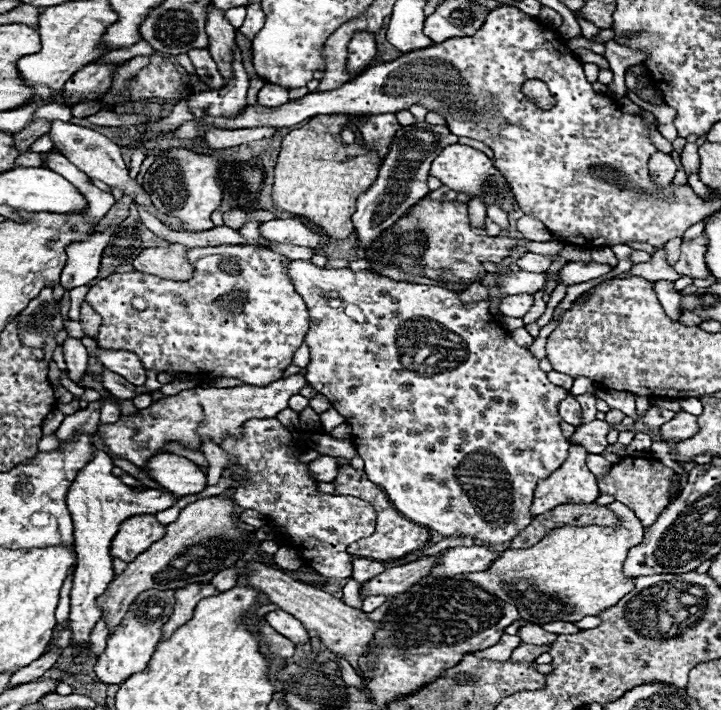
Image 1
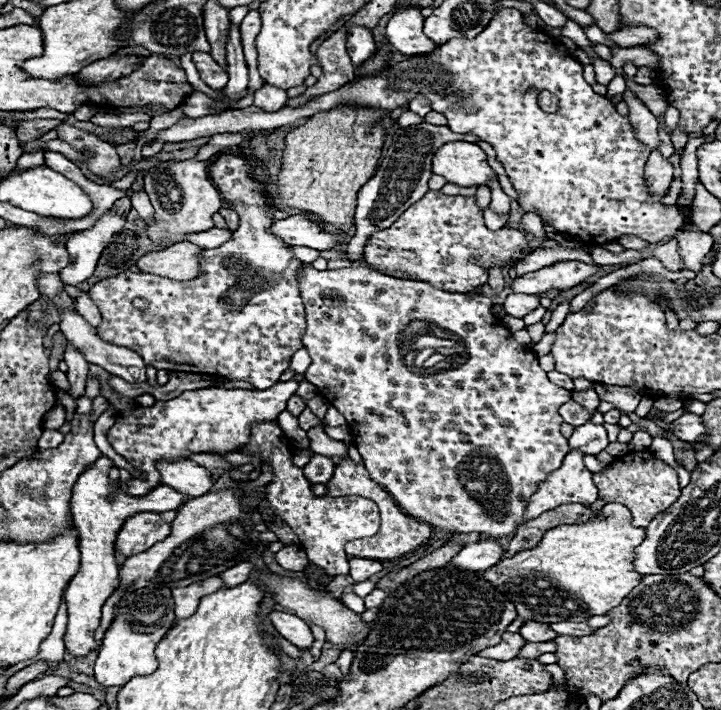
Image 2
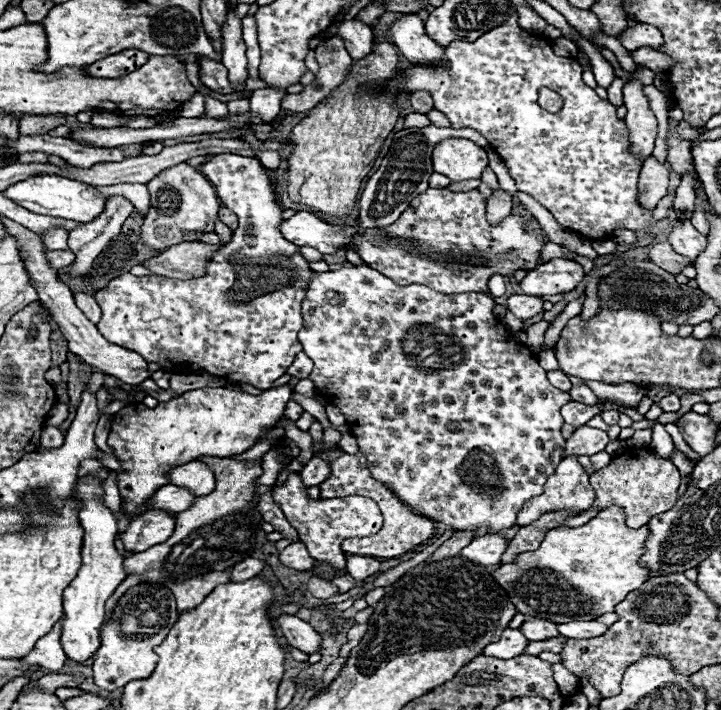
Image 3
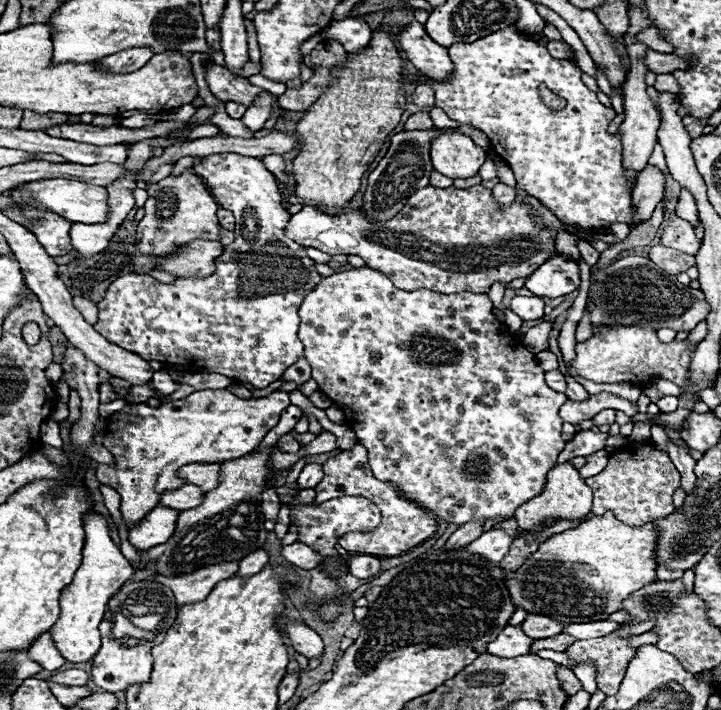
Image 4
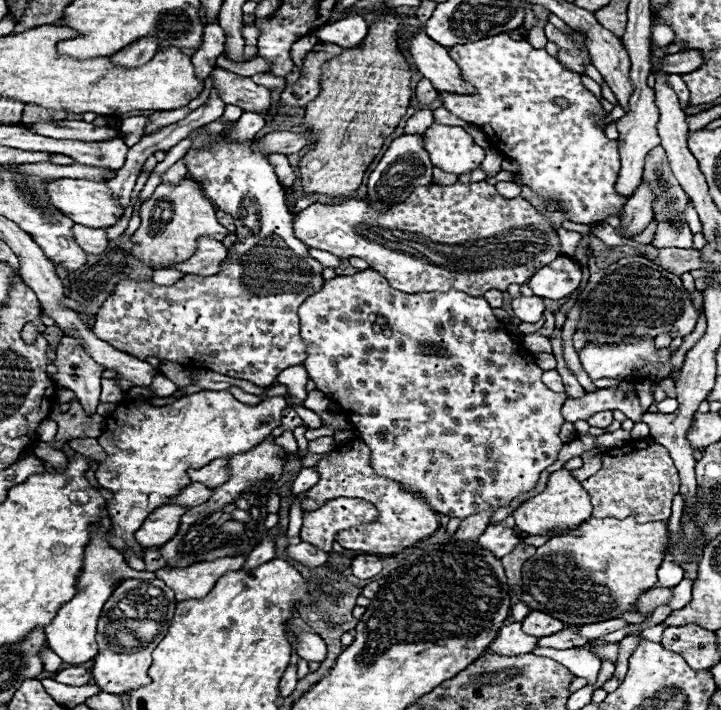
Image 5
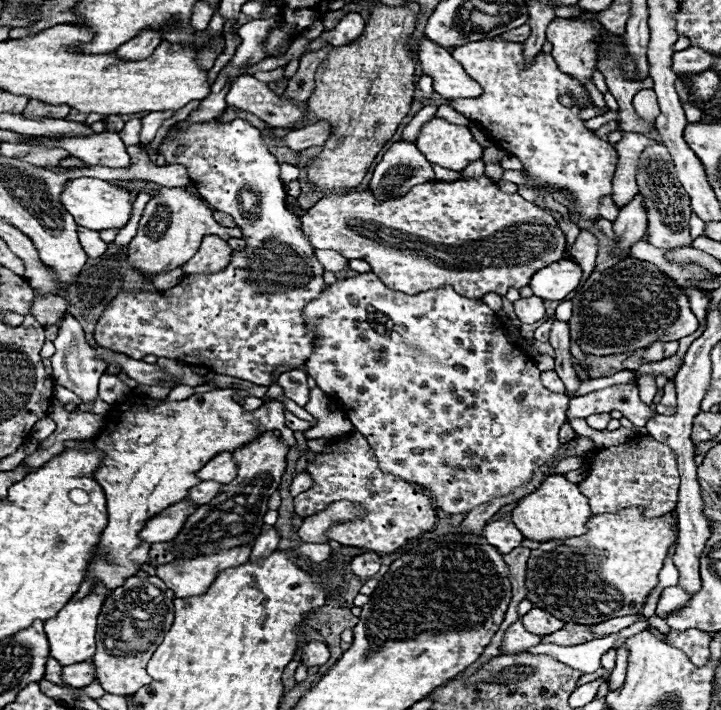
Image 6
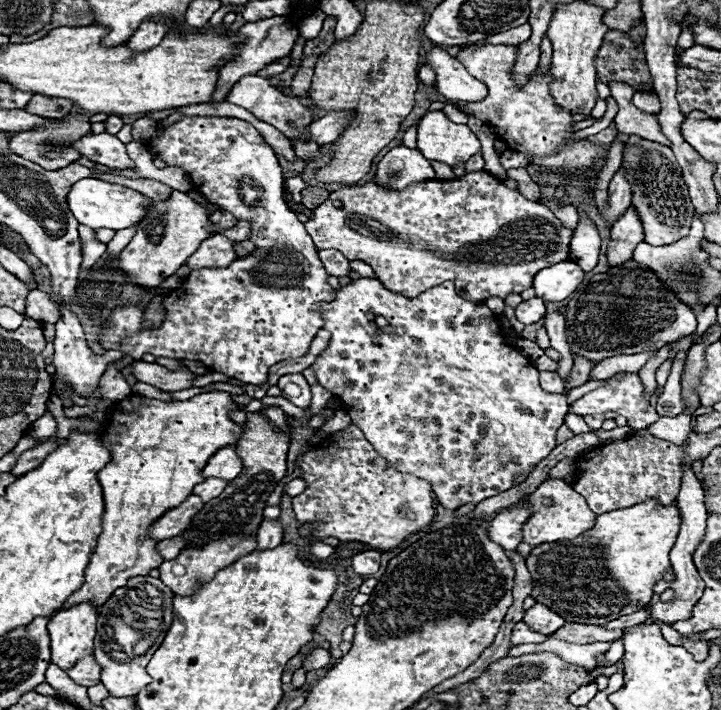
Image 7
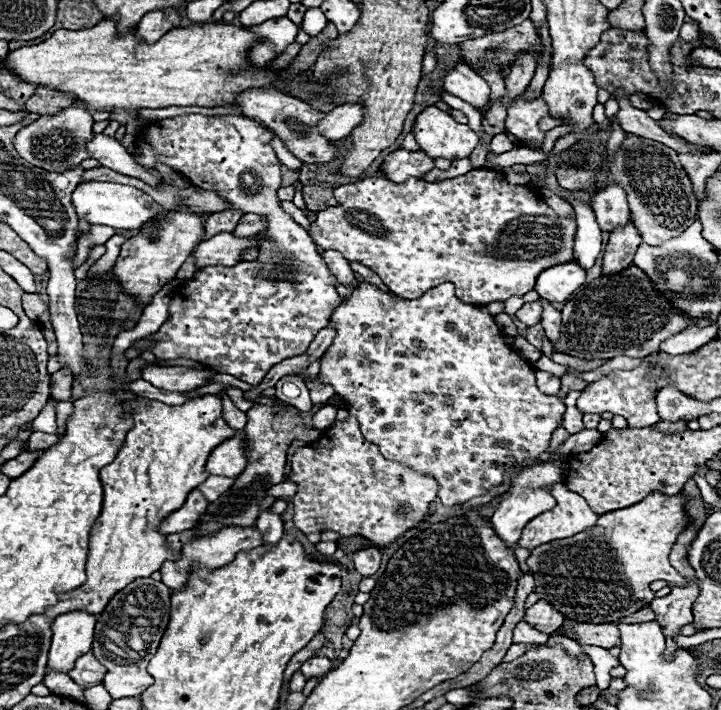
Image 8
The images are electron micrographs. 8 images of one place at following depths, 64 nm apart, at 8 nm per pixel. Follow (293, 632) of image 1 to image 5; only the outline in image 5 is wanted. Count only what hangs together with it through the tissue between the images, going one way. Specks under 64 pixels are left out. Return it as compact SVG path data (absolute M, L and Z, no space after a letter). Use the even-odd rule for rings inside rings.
M296 632L296 652L308 662L322 662L326 658L326 644L314 632Z

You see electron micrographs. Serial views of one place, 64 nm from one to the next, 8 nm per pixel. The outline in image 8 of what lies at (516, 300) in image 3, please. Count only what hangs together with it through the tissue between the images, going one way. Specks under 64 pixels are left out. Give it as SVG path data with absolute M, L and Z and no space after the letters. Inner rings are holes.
M536 300L536 302L526 302L518 312L516 312L516 318L520 322L524 322L526 326L534 326L540 322L540 316L542 316L542 300Z

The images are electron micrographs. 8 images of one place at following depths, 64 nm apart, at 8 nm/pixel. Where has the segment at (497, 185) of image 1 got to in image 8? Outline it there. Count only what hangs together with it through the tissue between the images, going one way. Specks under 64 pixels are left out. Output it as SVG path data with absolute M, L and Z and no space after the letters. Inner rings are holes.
M436 106L426 108L416 118L414 136L420 150L430 158L446 158L450 162L468 158L480 144L470 126L458 124L448 112L442 112Z

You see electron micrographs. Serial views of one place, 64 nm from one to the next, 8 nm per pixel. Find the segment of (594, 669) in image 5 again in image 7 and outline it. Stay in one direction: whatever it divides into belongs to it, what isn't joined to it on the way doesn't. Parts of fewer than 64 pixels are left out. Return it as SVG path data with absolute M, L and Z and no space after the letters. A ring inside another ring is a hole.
M548 638L542 644L524 644L524 646L514 646L510 648L510 656L520 656L520 654L532 654L532 652L554 652L560 654L562 660L568 660L570 664L594 670L598 666L596 656L604 654L610 648L610 642L592 642L592 644L570 644L564 640Z

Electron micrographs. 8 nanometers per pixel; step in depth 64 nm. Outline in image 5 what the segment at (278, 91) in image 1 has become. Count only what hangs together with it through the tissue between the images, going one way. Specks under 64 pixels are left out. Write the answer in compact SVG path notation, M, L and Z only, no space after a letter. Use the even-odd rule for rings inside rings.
M244 112L244 114L240 116L240 120L236 120L236 128L234 128L232 134L230 134L230 132L222 132L222 134L206 136L206 134L202 134L202 132L198 132L198 130L194 130L194 132L190 134L190 138L192 138L192 148L190 148L190 150L186 152L186 156L184 156L184 160L186 160L186 164L188 164L188 174L190 174L192 178L196 178L196 182L200 180L204 194L214 202L214 206L216 206L218 210L224 210L224 212L232 214L232 218L236 220L234 224L236 224L236 236L238 236L238 240L236 240L236 244L234 244L232 248L228 248L228 256L226 256L226 260L222 262L220 272L214 274L214 276L184 276L182 280L178 280L178 282L172 284L172 286L158 286L158 284L154 284L152 280L150 280L150 282L144 282L144 280L122 280L122 282L118 282L118 284L114 286L114 292L112 292L112 294L106 298L106 302L100 306L100 310L98 310L98 314L96 314L96 324L92 326L94 334L96 334L100 340L106 340L106 342L110 342L114 348L124 350L124 352L128 352L128 354L132 354L132 356L136 356L136 358L140 358L140 360L146 360L146 358L154 356L154 358L158 358L158 360L178 362L178 364L182 364L182 366L188 366L188 368L208 368L208 370L214 370L214 372L218 372L218 374L224 374L224 376L248 380L248 382L252 382L252 384L256 384L256 386L260 386L260 388L266 388L266 386L274 384L276 378L278 378L278 374L280 374L282 370L286 370L288 366L296 366L296 364L302 364L302 362L304 362L304 358L306 358L306 346L304 346L304 342L302 342L302 338L300 338L298 308L300 308L300 304L304 302L304 298L308 298L308 294L314 294L314 292L320 290L320 286L324 284L324 278L322 278L322 264L316 262L316 260L308 254L308 248L292 234L292 214L290 214L290 210L288 210L288 206L286 206L286 202L284 202L284 188L282 188L282 184L278 182L278 178L276 178L276 174L274 174L274 168L268 164L268 158L266 158L264 154L256 154L256 152L248 150L246 146L224 144L224 140L230 140L230 142L240 140L240 142L244 142L244 140L250 140L250 138L256 138L256 134L258 134L262 128L264 128L264 116L262 116L262 114L258 114L258 112ZM208 142L218 142L218 144L212 146L210 150L200 150L200 146L202 146L202 144L208 144Z

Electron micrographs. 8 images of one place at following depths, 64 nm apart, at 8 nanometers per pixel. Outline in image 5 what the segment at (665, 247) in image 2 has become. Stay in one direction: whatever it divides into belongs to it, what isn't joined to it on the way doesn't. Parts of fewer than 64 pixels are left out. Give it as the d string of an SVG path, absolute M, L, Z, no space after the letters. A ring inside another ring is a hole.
M658 248L656 262L676 276L704 266L700 250L682 250L682 248Z

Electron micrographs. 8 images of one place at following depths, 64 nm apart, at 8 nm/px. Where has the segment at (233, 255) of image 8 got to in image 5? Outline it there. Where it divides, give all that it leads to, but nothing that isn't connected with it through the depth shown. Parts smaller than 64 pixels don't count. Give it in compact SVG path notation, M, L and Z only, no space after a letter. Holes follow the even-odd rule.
M200 238L196 252L184 260L174 264L172 268L182 274L196 274L196 276L212 276L218 274L220 262L224 262L226 246L214 238Z

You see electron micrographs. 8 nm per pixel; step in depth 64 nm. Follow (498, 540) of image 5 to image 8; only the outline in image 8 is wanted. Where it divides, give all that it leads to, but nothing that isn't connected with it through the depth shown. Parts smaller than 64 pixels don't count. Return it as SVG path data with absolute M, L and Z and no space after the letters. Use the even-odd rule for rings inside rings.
M556 460L554 464L534 464L534 466L524 466L516 478L512 478L508 492L504 494L504 502L496 506L490 524L494 532L504 540L508 548L514 548L522 536L522 528L536 518L536 514L542 514L544 510L552 510L556 506L556 500L544 490L544 486L550 486L550 482L562 482L566 478L566 462Z

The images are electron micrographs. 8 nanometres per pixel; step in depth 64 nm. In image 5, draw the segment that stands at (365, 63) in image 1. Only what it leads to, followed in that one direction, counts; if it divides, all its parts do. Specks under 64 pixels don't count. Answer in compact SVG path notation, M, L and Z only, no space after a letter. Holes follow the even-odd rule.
M348 16L334 24L322 26L316 32L316 36L324 42L332 42L342 48L356 48L368 36L368 24L364 22L362 16Z

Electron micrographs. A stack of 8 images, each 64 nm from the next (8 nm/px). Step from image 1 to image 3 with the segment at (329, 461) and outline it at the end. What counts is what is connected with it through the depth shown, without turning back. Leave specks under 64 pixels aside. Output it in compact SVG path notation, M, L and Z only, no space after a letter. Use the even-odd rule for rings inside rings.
M314 456L300 472L306 486L318 486L330 476L330 464L324 462L320 456Z

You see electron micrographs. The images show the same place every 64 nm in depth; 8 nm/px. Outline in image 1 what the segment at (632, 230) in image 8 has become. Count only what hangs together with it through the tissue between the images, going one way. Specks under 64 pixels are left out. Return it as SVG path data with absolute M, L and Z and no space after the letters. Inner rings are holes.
M656 152L652 154L650 162L648 162L648 168L650 168L650 176L656 184L660 186L666 186L674 180L674 174L676 174L676 164L672 160L670 154L664 154L664 152Z

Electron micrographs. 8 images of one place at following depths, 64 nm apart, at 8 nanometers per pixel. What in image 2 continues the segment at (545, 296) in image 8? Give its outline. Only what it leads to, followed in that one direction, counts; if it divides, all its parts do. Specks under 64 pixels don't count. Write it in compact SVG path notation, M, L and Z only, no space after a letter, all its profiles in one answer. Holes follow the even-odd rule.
M578 260L556 262L548 268L516 276L510 282L510 288L514 294L542 294L548 290L568 290L594 276L598 270L598 264L584 264Z

